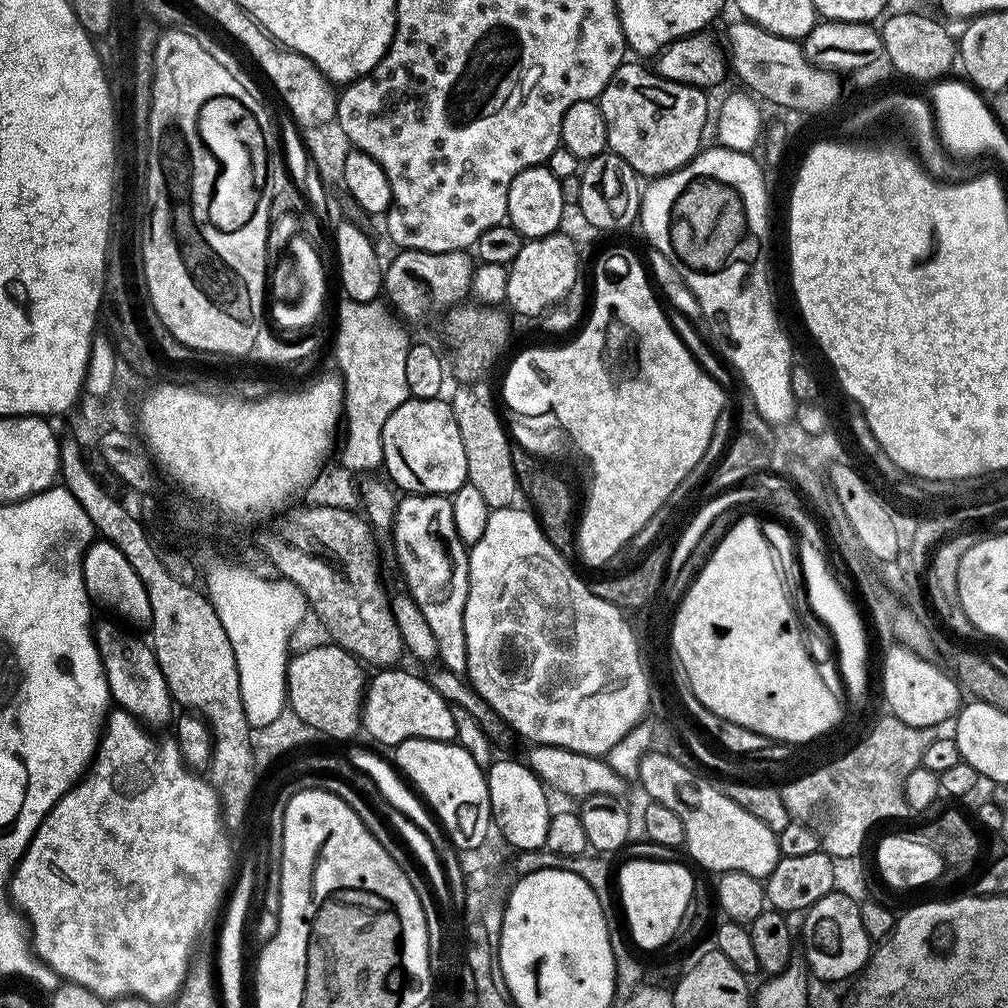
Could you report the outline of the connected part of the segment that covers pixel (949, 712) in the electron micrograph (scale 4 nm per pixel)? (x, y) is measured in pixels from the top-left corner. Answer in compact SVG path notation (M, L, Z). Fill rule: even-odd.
M901 646L893 647L884 656L884 700L888 703L887 711L910 726L934 726L936 728L938 722L951 721L962 707L960 684L947 671L944 673L931 659L920 657Z

